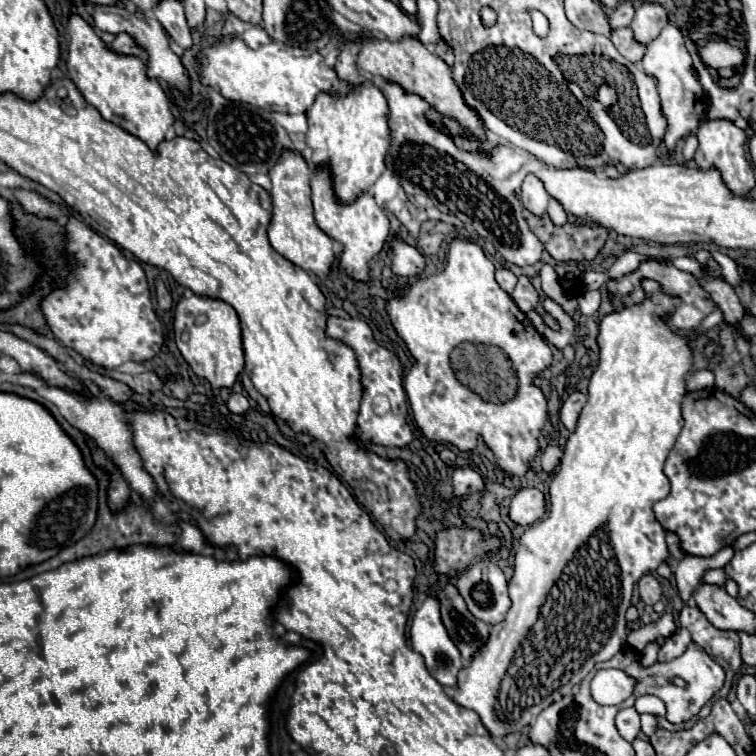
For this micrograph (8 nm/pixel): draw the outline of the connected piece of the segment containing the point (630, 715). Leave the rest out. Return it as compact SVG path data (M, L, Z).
M634 707L622 709L616 717L616 727L618 727L620 735L626 741L634 741L640 733L640 715L638 715L638 711Z

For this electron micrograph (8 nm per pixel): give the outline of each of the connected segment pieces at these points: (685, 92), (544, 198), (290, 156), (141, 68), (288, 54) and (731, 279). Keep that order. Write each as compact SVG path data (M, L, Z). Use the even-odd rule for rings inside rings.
M666 25L662 29L662 33L646 47L646 53L642 57L642 67L644 67L646 75L656 79L662 115L666 117L666 123L668 123L662 143L668 151L668 155L672 155L678 141L692 135L698 129L698 125L704 117L704 111L708 109L708 99L704 95L704 89L700 85L698 77L694 75L692 57L688 53L688 49L684 45L684 37L676 25Z
M528 175L524 179L524 183L522 183L520 199L522 199L524 209L528 209L530 213L534 213L536 217L542 217L546 213L550 195L546 193L546 189L544 189L544 185L542 185L542 181L538 177Z
M284 149L280 161L276 161L276 165L270 169L268 175L272 179L272 189L270 189L272 219L268 227L270 245L294 265L312 271L320 277L328 275L328 269L334 261L334 251L332 251L332 239L314 223L312 199L310 199L312 169L308 167L306 159L300 153Z
M80 15L70 17L68 35L68 73L84 99L96 107L106 121L120 125L126 133L142 139L152 151L156 151L158 145L166 139L166 131L174 123L170 101L160 83L146 75L146 65L140 59L118 55L106 49L104 41Z
M232 39L230 43L206 49L202 57L208 59L208 67L200 69L204 85L220 89L220 93L230 101L244 101L268 111L290 115L306 113L312 107L316 95L348 95L354 89L352 85L348 85L348 81L340 81L336 77L334 67L328 67L318 51L280 45L278 41L272 41L258 49L250 49L244 41Z
M719 251L711 252L711 257L720 265L722 276L727 283L733 287L741 283L737 263L733 259Z

